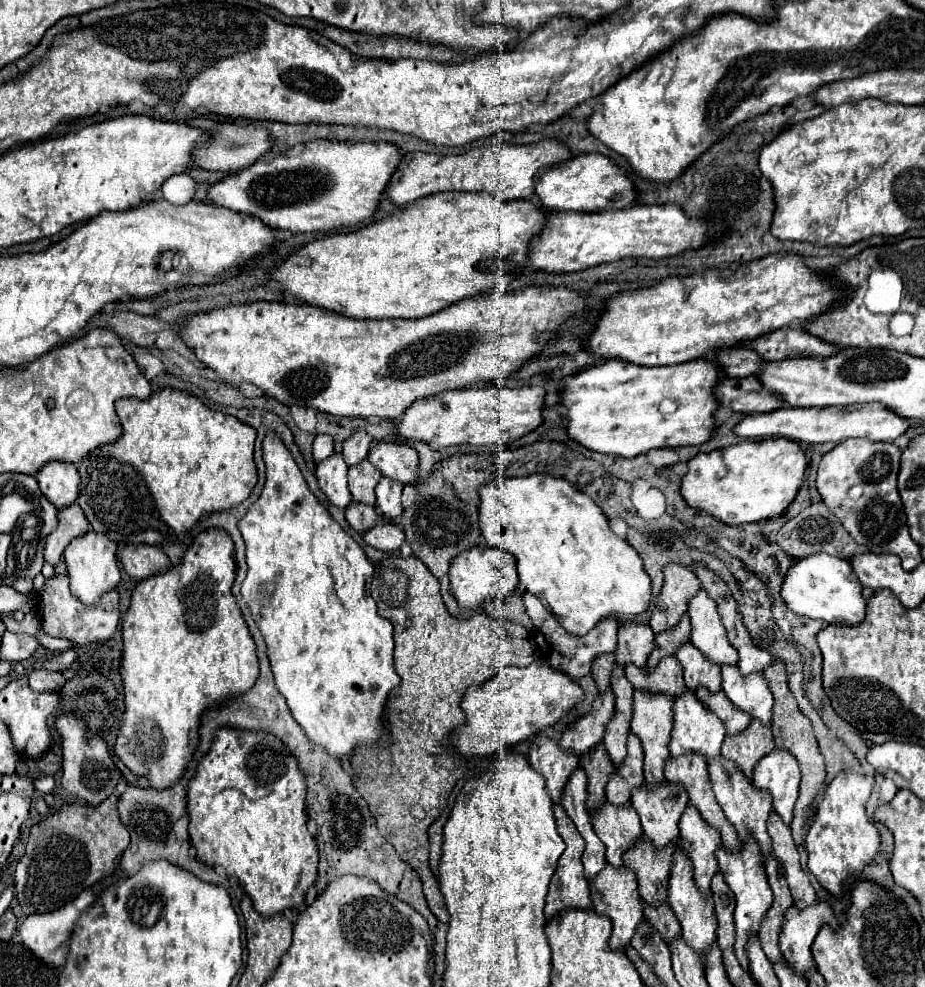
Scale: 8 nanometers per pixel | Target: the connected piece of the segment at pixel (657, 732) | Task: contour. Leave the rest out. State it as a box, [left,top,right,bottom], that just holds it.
[631,691,673,787]

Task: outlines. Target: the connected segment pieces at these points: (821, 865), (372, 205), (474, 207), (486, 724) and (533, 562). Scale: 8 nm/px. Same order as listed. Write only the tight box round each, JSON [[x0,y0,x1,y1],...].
[[805,771,881,899],[207,139,399,233],[269,193,545,319],[451,661,585,755],[479,477,651,637]]

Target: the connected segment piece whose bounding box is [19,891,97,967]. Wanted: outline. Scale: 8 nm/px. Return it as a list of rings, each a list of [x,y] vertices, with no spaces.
[[[85,891],[81,893],[77,899],[73,899],[69,905],[63,905],[61,909],[57,909],[55,913],[43,913],[43,915],[29,915],[21,927],[19,927],[19,937],[21,943],[27,949],[33,949],[33,953],[37,953],[37,957],[41,957],[43,961],[49,961],[51,965],[65,965],[67,955],[69,955],[69,943],[71,943],[71,933],[77,927],[77,921],[81,919],[81,915],[95,905],[97,901],[97,893],[95,891]]]

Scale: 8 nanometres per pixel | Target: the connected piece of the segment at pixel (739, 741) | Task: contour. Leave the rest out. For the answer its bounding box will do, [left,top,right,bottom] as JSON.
[723,721,773,781]

